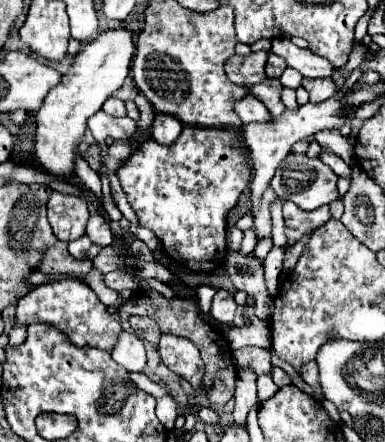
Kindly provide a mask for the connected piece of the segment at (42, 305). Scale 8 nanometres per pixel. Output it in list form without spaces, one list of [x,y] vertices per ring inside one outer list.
[[[60,279],[48,285],[38,285],[26,293],[16,305],[16,323],[32,325],[46,323],[58,327],[76,347],[96,347],[102,351],[114,349],[122,335],[120,321],[112,319],[108,307],[96,297],[96,293],[80,279]]]

